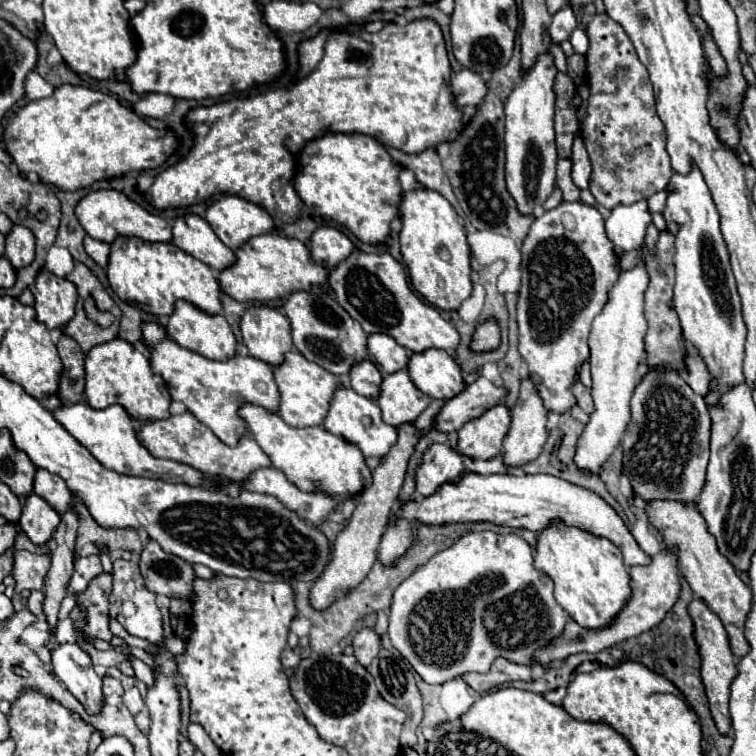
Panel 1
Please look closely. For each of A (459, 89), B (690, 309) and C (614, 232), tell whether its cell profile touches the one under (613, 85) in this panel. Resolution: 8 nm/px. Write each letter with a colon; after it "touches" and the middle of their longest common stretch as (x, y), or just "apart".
A: apart
B: touches (669, 180)
C: touches (628, 204)

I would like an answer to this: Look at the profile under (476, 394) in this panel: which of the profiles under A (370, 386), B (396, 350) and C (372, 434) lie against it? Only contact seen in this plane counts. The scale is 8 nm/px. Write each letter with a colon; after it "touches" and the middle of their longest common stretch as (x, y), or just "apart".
A: apart
B: apart
C: apart

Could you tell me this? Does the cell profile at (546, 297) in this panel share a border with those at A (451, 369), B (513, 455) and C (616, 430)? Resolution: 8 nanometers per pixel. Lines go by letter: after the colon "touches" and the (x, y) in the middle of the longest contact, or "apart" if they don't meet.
A: apart
B: touches (539, 393)
C: touches (599, 313)

